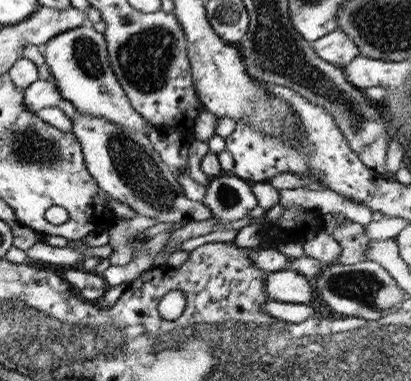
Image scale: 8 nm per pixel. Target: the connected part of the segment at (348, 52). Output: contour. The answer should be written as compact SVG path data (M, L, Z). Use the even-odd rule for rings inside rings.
M338 28L313 40L310 44L318 57L334 66L345 66L359 54L352 39Z

